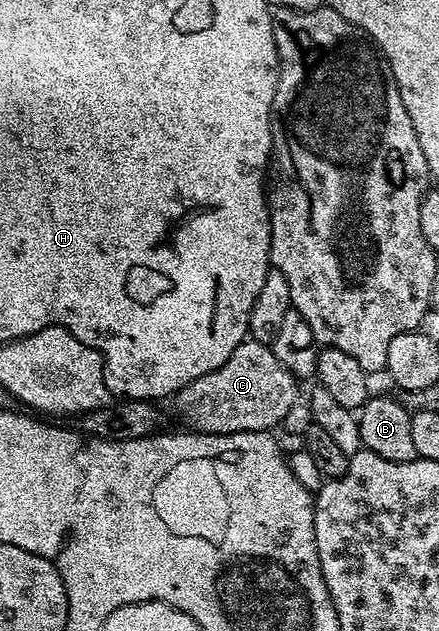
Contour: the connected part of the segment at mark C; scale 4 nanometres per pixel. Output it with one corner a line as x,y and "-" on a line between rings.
245,340
230,352
230,360
206,376
198,376
174,396
176,410
189,431
198,434
275,431
275,426
296,406
298,380
274,356
266,342

